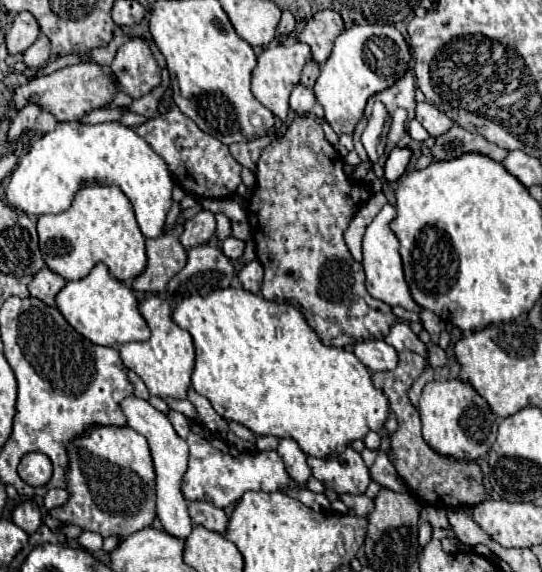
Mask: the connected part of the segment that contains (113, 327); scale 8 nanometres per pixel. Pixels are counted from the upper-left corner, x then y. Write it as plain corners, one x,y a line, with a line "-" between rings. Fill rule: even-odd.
98,263
88,277
80,281
70,281
64,285
64,289
56,297
56,305
66,317
66,321
86,339
90,339
96,345
106,345
118,349
124,343
130,341
146,341
150,337
148,323
144,321
140,309
138,309
138,299
134,291
110,277
108,267
104,263

